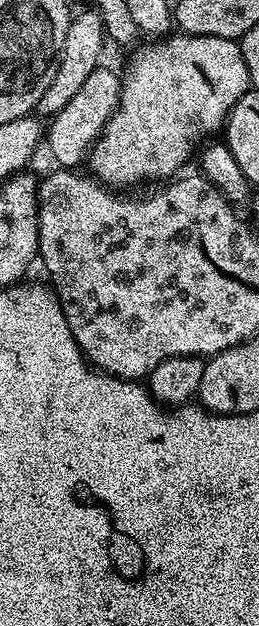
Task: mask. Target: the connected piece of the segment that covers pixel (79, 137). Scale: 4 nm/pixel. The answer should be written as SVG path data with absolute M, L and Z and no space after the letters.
M98 66L94 72L87 74L75 98L71 98L71 102L67 102L67 106L63 106L63 110L59 110L48 121L47 148L49 144L49 152L57 163L54 165L73 170L86 163L89 149L100 138L105 123L113 117L113 112L117 109L120 94L121 77L116 71L113 73L105 66Z

